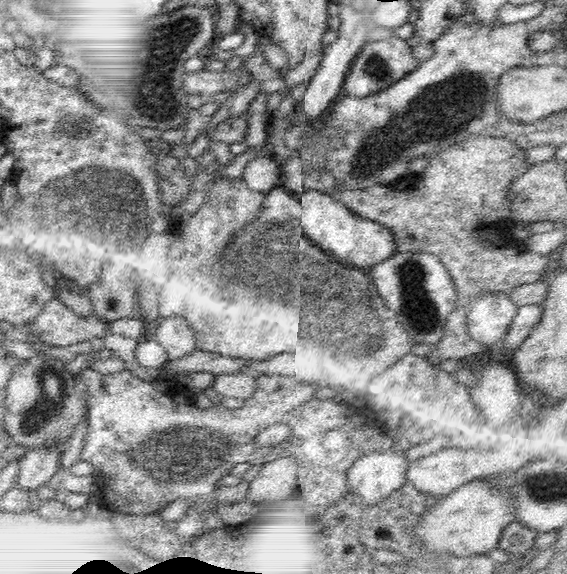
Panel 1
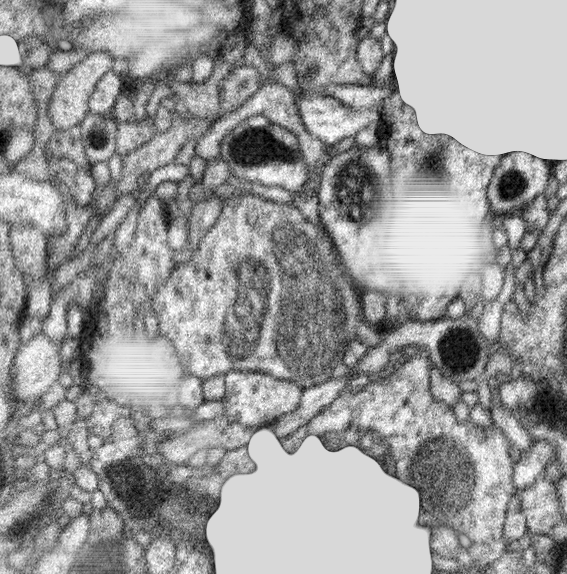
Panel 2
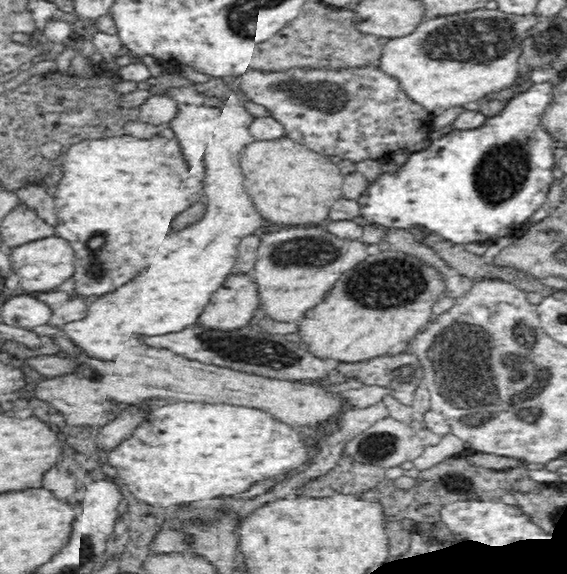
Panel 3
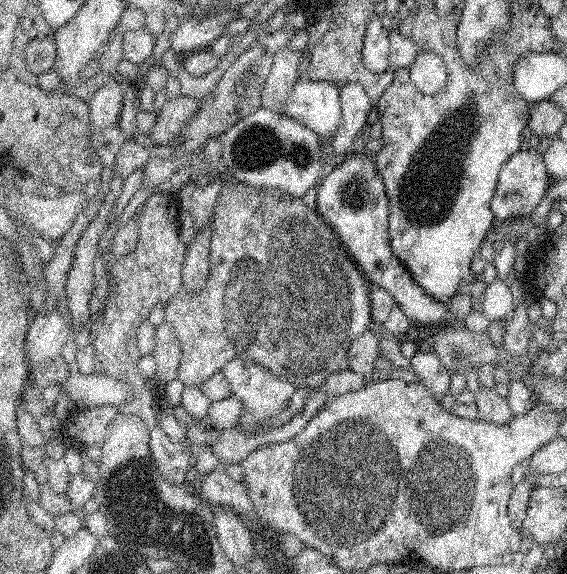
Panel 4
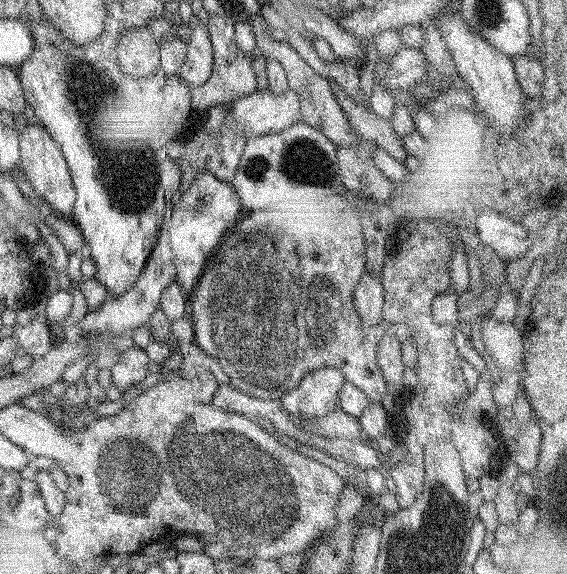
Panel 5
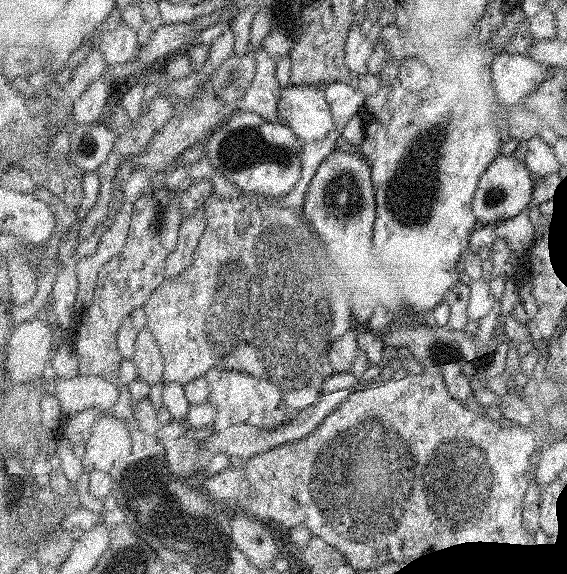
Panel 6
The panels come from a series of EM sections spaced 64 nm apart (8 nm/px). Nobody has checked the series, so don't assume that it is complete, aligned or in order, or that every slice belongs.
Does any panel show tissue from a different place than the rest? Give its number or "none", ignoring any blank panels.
3

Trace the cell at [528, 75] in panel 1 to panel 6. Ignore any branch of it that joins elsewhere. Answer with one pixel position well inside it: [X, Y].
[471, 3]

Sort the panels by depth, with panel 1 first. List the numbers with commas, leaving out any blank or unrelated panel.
1, 5, 4, 6, 2

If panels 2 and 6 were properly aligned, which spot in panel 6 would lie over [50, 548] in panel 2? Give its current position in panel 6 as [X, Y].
[65, 559]

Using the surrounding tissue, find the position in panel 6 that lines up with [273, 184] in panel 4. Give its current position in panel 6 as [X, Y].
[257, 187]

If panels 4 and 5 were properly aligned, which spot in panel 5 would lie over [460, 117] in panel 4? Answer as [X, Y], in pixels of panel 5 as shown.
[99, 92]

